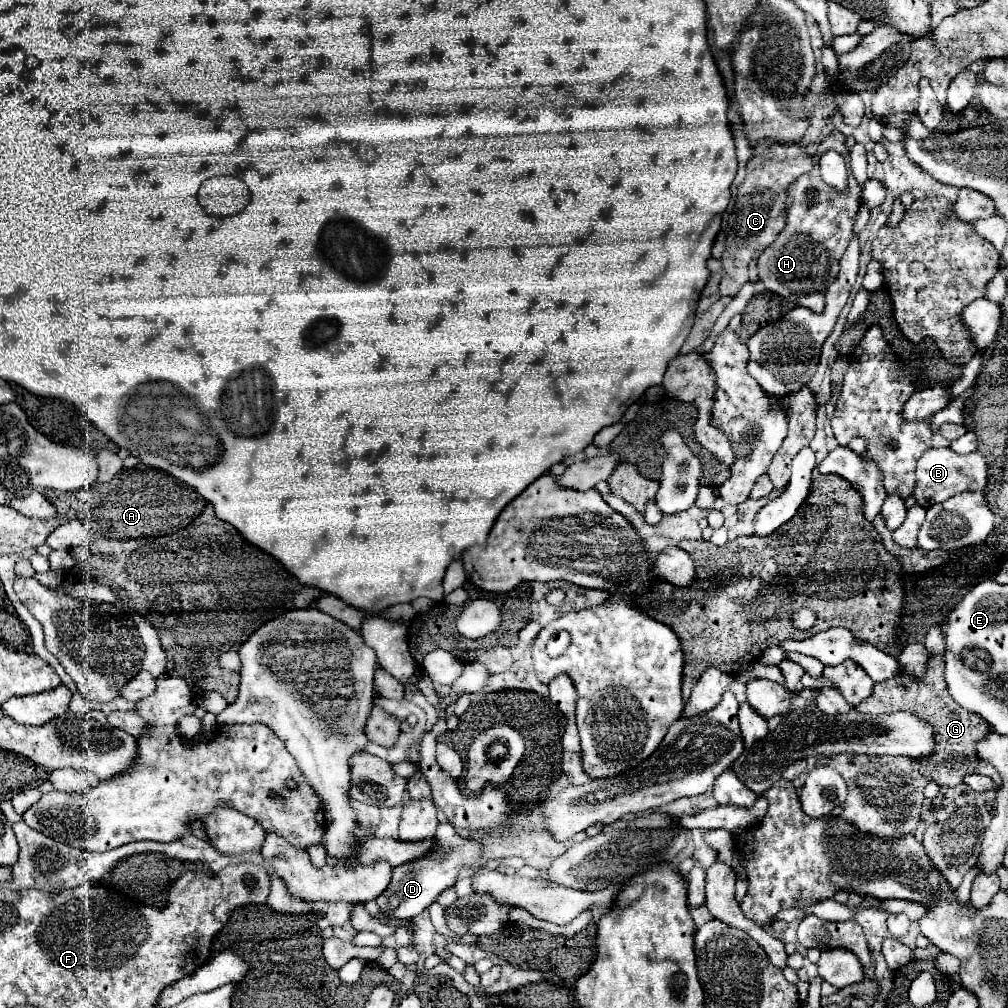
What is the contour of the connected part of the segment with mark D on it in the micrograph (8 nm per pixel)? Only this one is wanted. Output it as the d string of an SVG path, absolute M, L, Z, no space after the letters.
M439 823L435 837L437 837L439 847L435 847L435 851L431 855L427 855L427 857L423 857L419 861L395 867L389 887L383 891L383 895L379 895L375 899L383 917L389 917L389 919L413 919L423 909L427 909L437 899L437 895L441 891L455 885L457 877L461 875L461 869L469 867L475 861L475 855L481 853L479 845L461 841L457 831L449 823Z

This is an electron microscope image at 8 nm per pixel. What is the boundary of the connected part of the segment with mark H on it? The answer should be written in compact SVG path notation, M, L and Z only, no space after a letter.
M839 131L823 139L813 157L813 171L801 175L787 191L789 197L785 229L779 233L779 239L775 239L775 243L771 243L757 259L757 275L765 291L775 293L795 305L803 305L815 313L821 313L825 307L825 291L839 273L839 259L853 237L853 217L861 205L861 187L853 175L847 179L847 193L835 191L821 179L817 161L829 149L849 157L849 151L845 149L845 137Z

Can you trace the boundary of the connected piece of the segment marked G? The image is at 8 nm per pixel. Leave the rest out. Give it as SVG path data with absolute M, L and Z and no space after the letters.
M935 655L929 659L929 671L923 679L915 679L907 673L899 673L897 677L893 677L889 681L875 683L869 699L859 703L855 709L859 713L873 713L873 715L911 711L919 719L931 723L935 727L935 741L937 741L935 753L931 757L917 759L915 763L919 763L919 769L929 773L935 783L955 787L963 781L963 775L975 773L975 767L979 763L979 757L975 753L975 745L987 735L987 721L983 717L959 707L951 699L951 695L947 693L947 687L945 687L943 669L945 669L943 657Z

